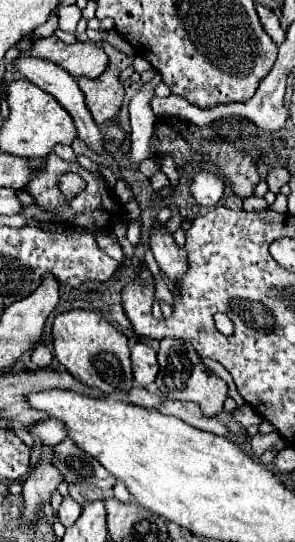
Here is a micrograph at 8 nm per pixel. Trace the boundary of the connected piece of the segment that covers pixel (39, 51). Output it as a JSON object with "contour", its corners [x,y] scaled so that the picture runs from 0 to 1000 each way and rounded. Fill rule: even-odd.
{"contour":[[[190,65],[129,72],[102,94],[81,94],[68,101],[183,113],[251,142],[292,138],[305,146],[325,146],[366,124],[366,101],[325,79],[258,76],[244,83],[224,83]]]}

